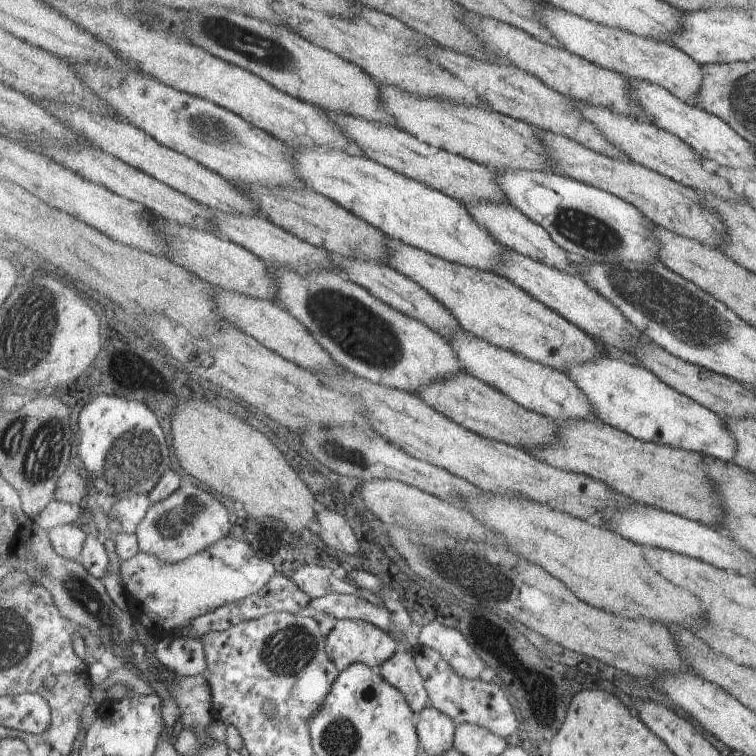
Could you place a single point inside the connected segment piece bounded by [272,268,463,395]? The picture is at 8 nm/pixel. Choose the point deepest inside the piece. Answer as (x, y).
(370, 339)

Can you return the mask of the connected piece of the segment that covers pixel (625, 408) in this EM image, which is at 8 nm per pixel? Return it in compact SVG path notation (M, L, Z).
M605 355L597 362L567 368L566 373L587 394L597 410L598 419L605 424L623 429L635 438L659 446L703 453L719 461L735 460L739 444L734 433L727 428L723 416L680 393L651 372L651 369L638 363L633 366L625 360L608 358Z

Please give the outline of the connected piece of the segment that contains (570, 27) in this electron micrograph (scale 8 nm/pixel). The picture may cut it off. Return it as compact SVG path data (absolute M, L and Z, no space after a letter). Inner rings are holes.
M550 6L538 7L539 18L547 24L551 34L557 38L558 44L563 44L565 49L603 68L617 71L630 80L650 82L667 88L681 100L698 105L699 92L704 87L706 70L705 66L692 56L673 45L661 42L661 40L653 40L653 38L637 36L637 34L631 34L625 30L609 28L564 9L558 10L558 7Z

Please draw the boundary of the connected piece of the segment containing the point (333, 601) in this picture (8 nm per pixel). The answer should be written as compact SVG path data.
M331 593L312 599L310 607L336 619L365 620L391 632L393 612L386 605L377 606L359 596Z

